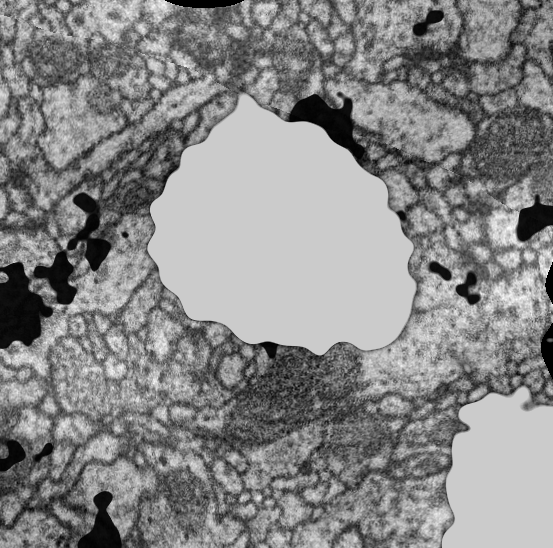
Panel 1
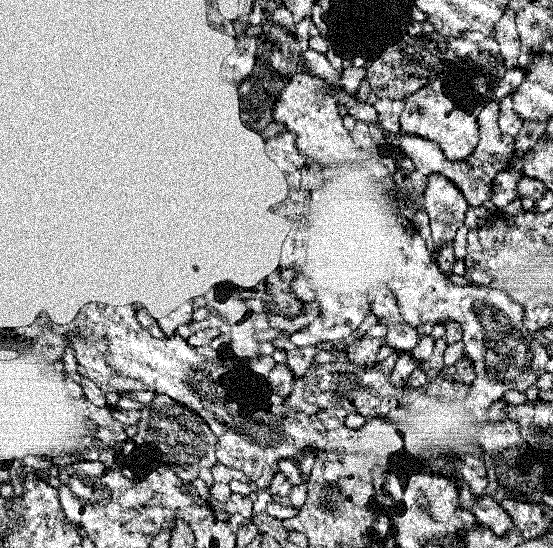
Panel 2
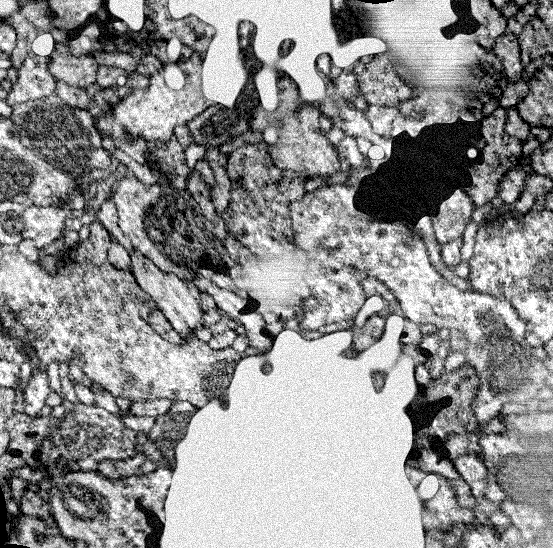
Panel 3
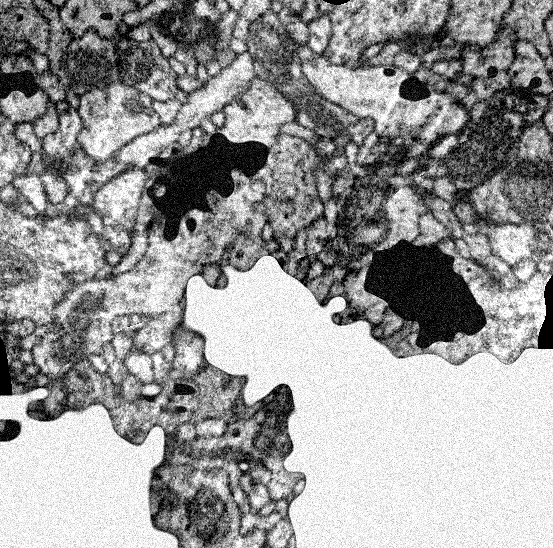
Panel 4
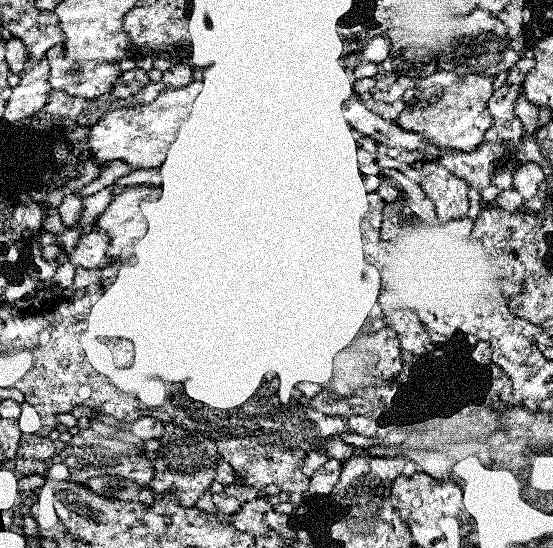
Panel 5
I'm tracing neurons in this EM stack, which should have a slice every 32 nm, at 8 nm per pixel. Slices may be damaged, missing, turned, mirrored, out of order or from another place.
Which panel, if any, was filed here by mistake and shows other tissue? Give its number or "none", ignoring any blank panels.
none

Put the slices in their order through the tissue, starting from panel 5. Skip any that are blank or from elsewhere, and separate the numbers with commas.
5, 1, 4, 3, 2

